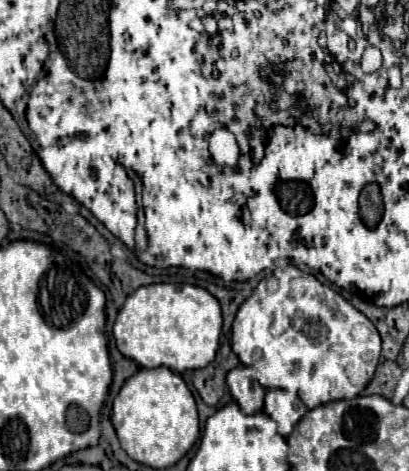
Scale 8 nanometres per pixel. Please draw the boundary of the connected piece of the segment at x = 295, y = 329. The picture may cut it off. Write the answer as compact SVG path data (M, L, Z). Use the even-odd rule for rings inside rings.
M285 265L275 269L269 279L263 279L253 289L251 297L239 307L233 321L231 349L241 365L255 367L255 379L263 389L293 389L307 409L315 409L329 401L361 395L377 369L381 337L375 325L337 291L319 283L313 275L299 271L295 265Z

